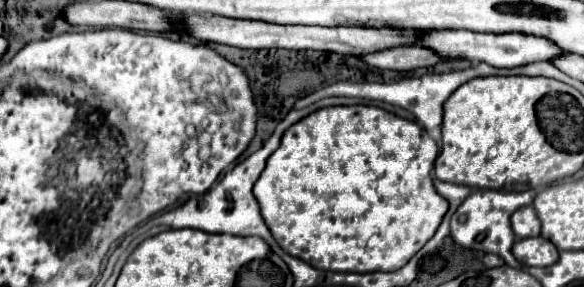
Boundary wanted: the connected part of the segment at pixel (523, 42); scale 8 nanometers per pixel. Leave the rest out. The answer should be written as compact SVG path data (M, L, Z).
M445 29L445 31L423 31L417 39L417 45L431 49L433 53L439 53L443 59L471 59L471 61L483 61L493 67L519 67L535 61L549 61L553 55L563 53L557 45L553 45L547 39L531 37L531 35L519 35L519 33L505 33L505 35L493 35L493 33L475 33L467 29Z

